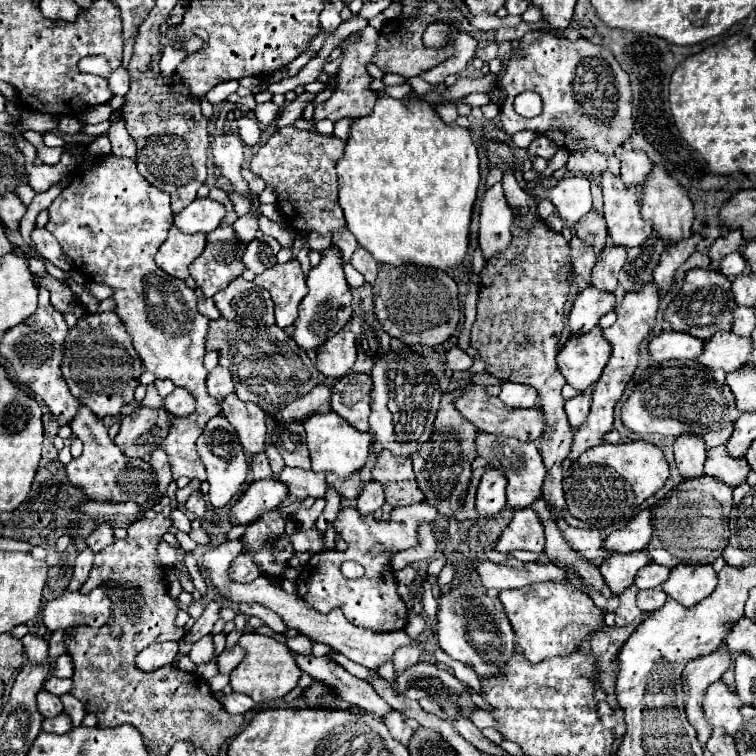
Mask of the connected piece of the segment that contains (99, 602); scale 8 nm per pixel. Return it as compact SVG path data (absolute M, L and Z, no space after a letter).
M100 586L90 594L80 592L64 592L50 600L42 610L44 626L54 630L66 630L78 624L90 624L100 628L110 618L110 598L108 588Z

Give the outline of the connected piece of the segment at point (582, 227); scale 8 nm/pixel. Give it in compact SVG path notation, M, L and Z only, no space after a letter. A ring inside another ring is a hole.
M590 210L582 220L578 220L576 234L578 234L586 244L594 244L596 254L598 254L598 252L606 246L606 240L608 240L604 216L602 216L600 212Z

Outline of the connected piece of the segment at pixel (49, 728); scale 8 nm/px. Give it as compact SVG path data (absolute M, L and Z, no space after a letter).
M62 714L62 716L56 716L54 720L44 720L42 722L42 730L44 732L52 732L52 734L66 734L66 732L72 730L70 716Z

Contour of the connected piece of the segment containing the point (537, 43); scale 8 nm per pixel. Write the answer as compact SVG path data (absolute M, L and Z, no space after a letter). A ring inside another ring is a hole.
M532 30L520 40L522 50L526 52L524 58L510 58L506 64L506 72L500 78L500 86L508 92L506 104L500 106L500 124L508 136L512 132L520 130L532 130L536 134L544 134L550 140L554 140L560 148L566 148L568 152L584 152L588 148L596 148L598 152L616 154L618 148L626 142L626 136L632 134L634 122L632 122L632 92L630 92L630 80L628 74L620 68L614 54L600 46L592 44L586 38L580 38L576 42L570 42L564 36L556 36L548 30ZM526 90L534 90L542 96L542 114L536 118L522 118L514 112L514 98Z

